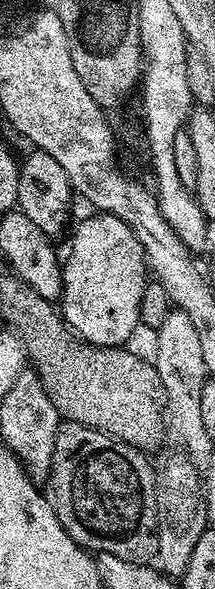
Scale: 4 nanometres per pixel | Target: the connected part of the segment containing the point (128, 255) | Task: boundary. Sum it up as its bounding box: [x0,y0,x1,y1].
[61,212,149,349]

